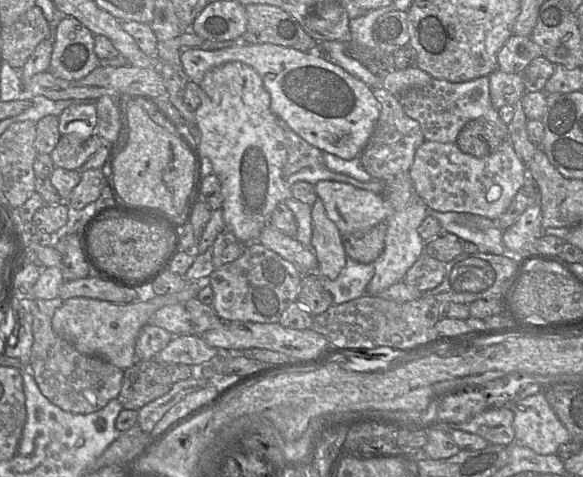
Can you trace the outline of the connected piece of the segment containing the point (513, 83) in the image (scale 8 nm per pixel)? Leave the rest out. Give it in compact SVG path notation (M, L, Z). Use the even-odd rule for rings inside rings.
M496 70L489 80L491 102L498 110L506 105L514 105L526 93L522 74Z

